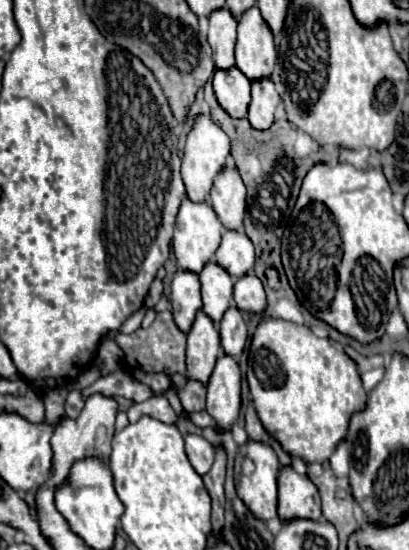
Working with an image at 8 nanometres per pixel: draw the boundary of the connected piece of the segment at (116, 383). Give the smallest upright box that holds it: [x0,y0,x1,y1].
[82,370,154,402]

